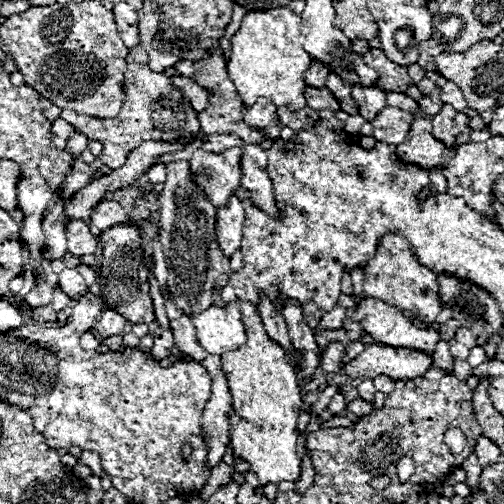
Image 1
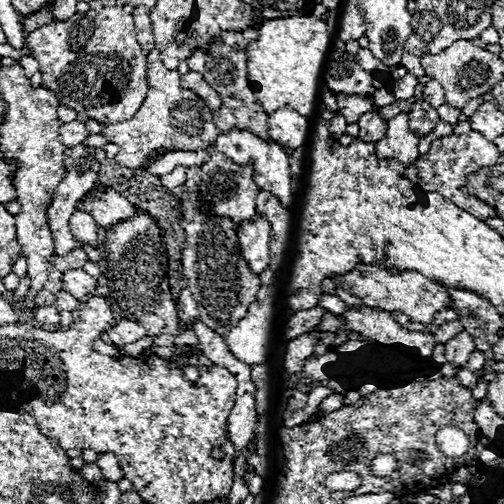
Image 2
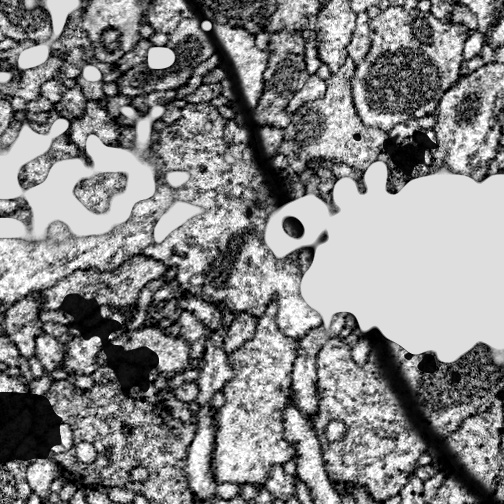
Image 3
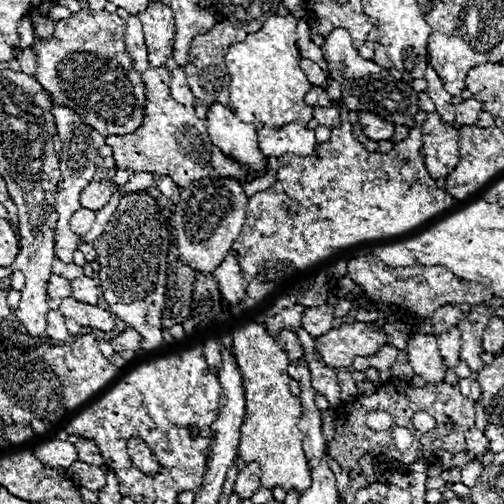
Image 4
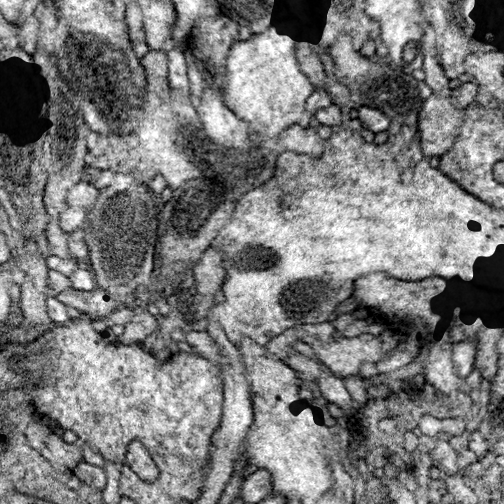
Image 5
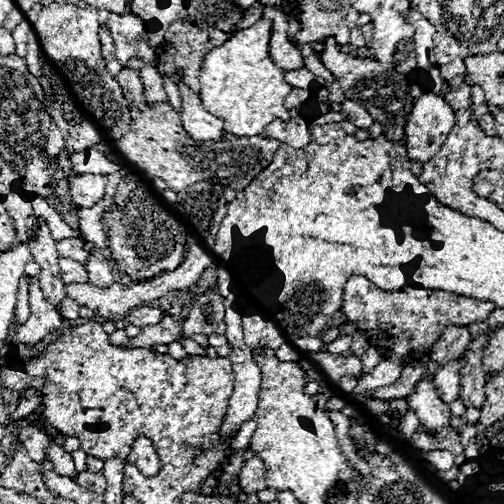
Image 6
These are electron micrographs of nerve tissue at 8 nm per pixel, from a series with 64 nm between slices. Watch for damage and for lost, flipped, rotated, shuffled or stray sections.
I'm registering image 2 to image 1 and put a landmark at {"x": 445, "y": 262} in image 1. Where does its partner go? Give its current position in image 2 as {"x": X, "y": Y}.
{"x": 430, "y": 261}

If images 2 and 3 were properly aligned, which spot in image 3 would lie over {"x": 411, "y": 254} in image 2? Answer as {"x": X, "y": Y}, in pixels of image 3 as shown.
{"x": 87, "y": 247}

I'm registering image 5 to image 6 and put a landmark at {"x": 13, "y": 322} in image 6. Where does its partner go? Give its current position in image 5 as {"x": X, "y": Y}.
{"x": 7, "y": 325}

